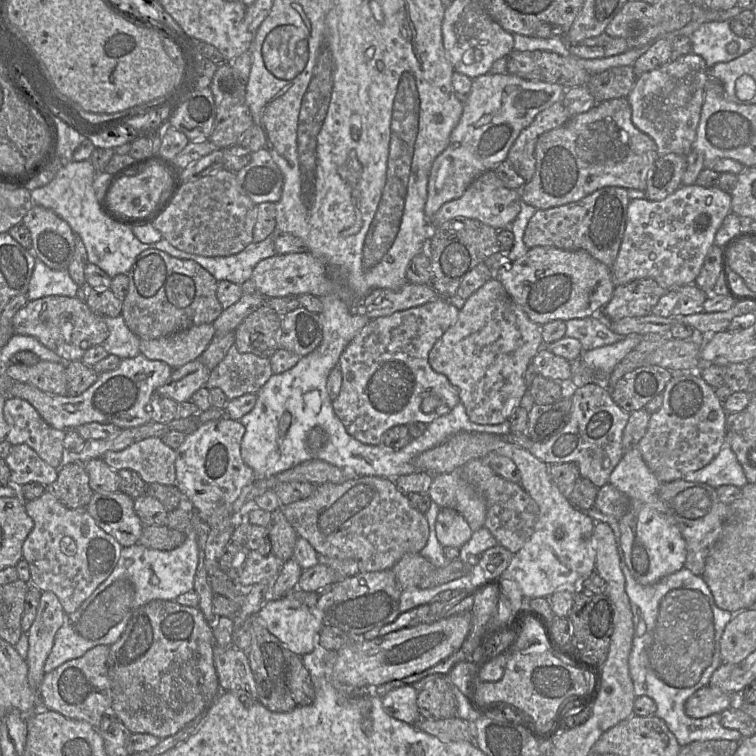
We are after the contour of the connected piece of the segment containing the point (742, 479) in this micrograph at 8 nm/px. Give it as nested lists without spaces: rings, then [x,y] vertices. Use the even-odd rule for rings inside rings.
[[[724,445],[709,464],[687,473],[683,479],[705,483],[714,488],[722,485],[742,488],[748,483],[744,470],[729,445]]]

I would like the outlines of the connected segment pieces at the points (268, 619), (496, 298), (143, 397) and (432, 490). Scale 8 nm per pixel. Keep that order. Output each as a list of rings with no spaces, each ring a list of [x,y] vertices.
[[[282,597],[268,601],[258,612],[267,629],[277,637],[291,652],[298,656],[311,653],[318,645],[318,634],[324,623],[321,613],[315,608],[293,598]]]
[[[492,278],[465,300],[462,308],[459,309],[456,323],[448,328],[434,344],[429,352],[428,360],[431,367],[436,372],[445,375],[450,383],[458,390],[460,402],[464,405],[465,411],[471,421],[483,425],[496,425],[506,421],[514,409],[521,404],[524,395],[527,393],[527,386],[524,379],[525,371],[534,356],[543,346],[545,346],[545,344],[541,336],[541,325],[531,321],[527,314],[512,300],[502,283],[498,279]]]
[[[143,354],[122,359],[119,366],[98,375],[96,382],[78,396],[48,394],[37,387],[15,381],[11,396],[28,401],[51,427],[59,430],[74,430],[90,422],[113,424],[121,429],[137,427],[152,421],[149,401],[167,379],[173,368],[160,360],[150,360]]]
[[[460,468],[449,473],[433,475],[428,494],[440,508],[460,513],[472,531],[484,527],[486,519],[485,498],[460,475]]]

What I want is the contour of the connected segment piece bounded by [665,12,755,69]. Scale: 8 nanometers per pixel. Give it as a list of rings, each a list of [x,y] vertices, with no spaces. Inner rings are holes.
[[[694,12],[693,19],[687,25],[665,35],[671,41],[676,36],[691,38],[692,53],[701,56],[708,69],[717,63],[729,62],[740,57],[755,44],[754,40],[748,40],[734,34],[729,20],[699,23],[694,19]],[[731,42],[738,44],[738,50],[735,53],[727,51],[727,45]]]

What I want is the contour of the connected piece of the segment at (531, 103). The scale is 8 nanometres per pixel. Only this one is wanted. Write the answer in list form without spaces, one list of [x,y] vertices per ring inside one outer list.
[[[507,72],[486,74],[472,80],[470,95],[463,103],[463,112],[451,132],[449,145],[436,157],[429,173],[424,207],[428,219],[444,203],[461,197],[476,177],[506,161],[521,131],[538,113],[562,101],[566,92],[559,84],[529,81]]]

